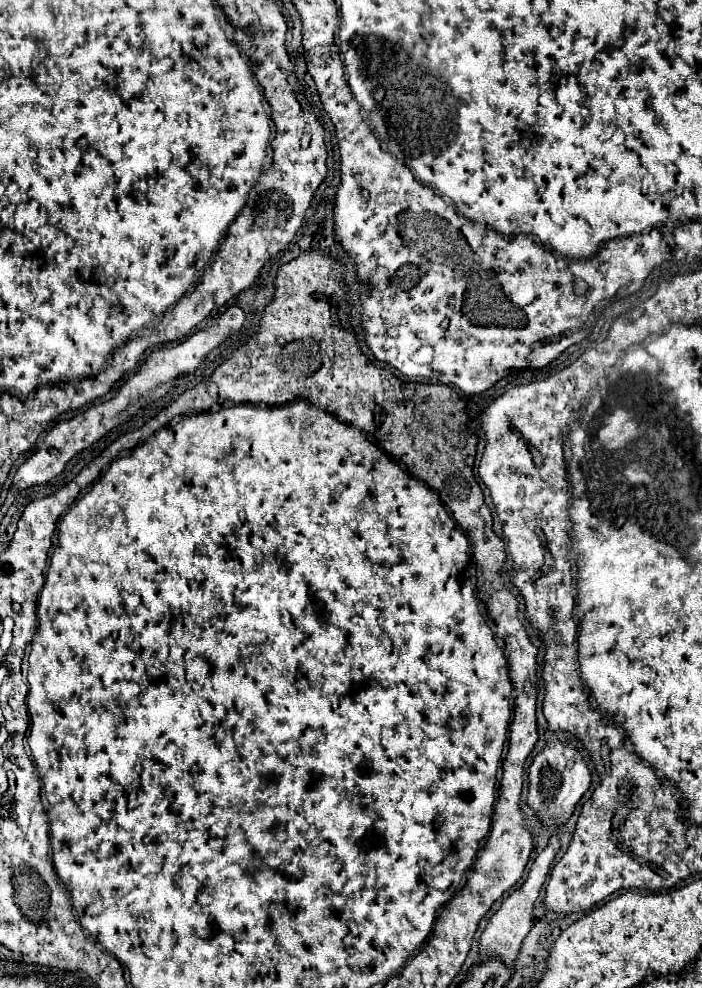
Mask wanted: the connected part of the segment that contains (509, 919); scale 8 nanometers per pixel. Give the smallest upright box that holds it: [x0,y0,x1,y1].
[480,833,560,963]

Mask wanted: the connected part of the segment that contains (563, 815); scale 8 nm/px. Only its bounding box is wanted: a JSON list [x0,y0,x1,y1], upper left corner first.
[528,741,592,823]

